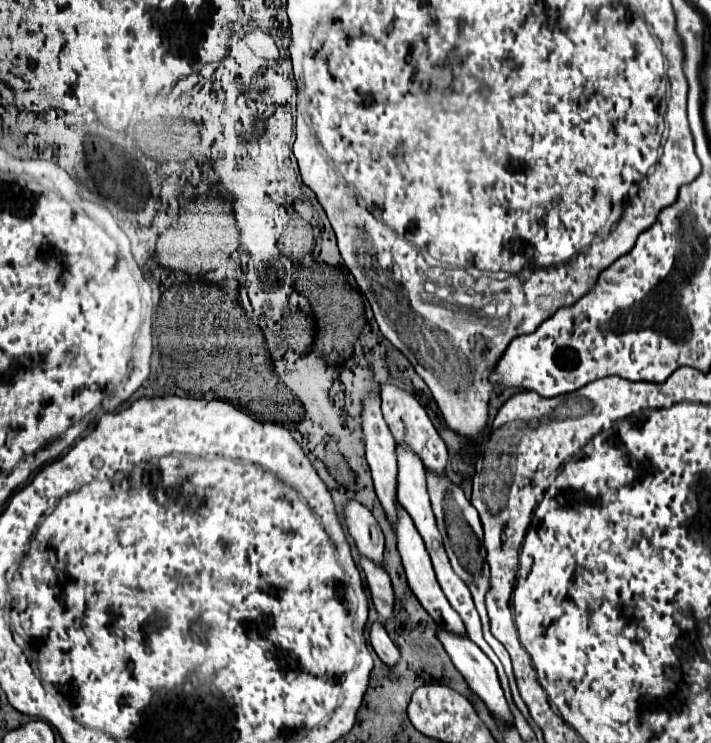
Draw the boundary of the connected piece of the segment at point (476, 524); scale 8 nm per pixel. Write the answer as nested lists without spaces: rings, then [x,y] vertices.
[[[426,470],[426,484],[428,484],[428,494],[430,494],[430,502],[432,502],[432,510],[434,510],[434,516],[436,516],[436,522],[438,522],[438,530],[442,534],[442,540],[444,540],[444,548],[446,548],[446,554],[450,558],[450,564],[454,568],[454,572],[466,582],[466,586],[470,588],[472,592],[472,598],[474,598],[474,604],[476,604],[476,610],[482,618],[482,630],[484,630],[484,640],[490,644],[490,648],[496,652],[496,656],[500,658],[500,662],[504,664],[504,670],[510,678],[510,690],[512,690],[512,696],[514,696],[514,702],[518,706],[518,710],[526,716],[526,720],[532,724],[530,720],[530,714],[518,694],[518,688],[516,688],[516,678],[514,678],[514,672],[512,672],[512,662],[510,662],[510,656],[506,652],[506,648],[490,634],[490,628],[488,628],[488,616],[486,616],[486,606],[484,606],[484,594],[488,590],[488,578],[490,578],[490,570],[488,570],[488,564],[486,564],[486,550],[482,546],[482,524],[480,524],[480,518],[478,518],[478,512],[476,508],[470,504],[470,500],[464,496],[462,488],[452,484],[450,478],[442,472],[442,474],[434,474],[434,470]]]

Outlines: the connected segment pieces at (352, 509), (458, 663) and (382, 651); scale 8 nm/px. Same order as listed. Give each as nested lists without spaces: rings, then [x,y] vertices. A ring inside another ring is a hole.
[[[346,500],[342,516],[348,526],[350,536],[354,538],[354,542],[358,546],[358,552],[372,558],[376,564],[382,564],[384,534],[382,534],[378,522],[374,520],[372,512],[366,506],[362,506],[360,502]]]
[[[438,626],[438,640],[442,642],[444,650],[452,658],[454,666],[466,678],[470,690],[484,700],[484,704],[494,714],[494,718],[498,718],[498,722],[502,722],[502,724],[512,724],[512,714],[508,710],[508,704],[506,704],[506,698],[504,698],[504,692],[502,692],[502,686],[500,686],[500,680],[498,680],[498,672],[496,672],[496,666],[492,664],[492,660],[468,636],[458,636],[458,634],[450,632],[450,630],[446,632],[444,626]]]
[[[380,620],[374,622],[374,624],[368,628],[368,640],[370,640],[374,652],[378,654],[378,658],[380,658],[382,662],[386,662],[388,666],[392,666],[392,664],[398,662],[400,652],[398,652],[398,648],[394,646],[394,642],[388,638],[386,628],[384,628],[384,624],[382,624]]]

